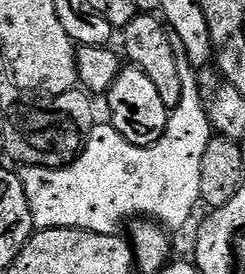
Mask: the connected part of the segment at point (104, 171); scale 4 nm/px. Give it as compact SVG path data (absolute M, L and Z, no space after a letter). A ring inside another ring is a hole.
M167 27L167 38L170 39L171 50L175 52L175 62L178 63L179 78L182 79L182 97L179 100L177 107L170 111L168 118L168 124L165 127L165 132L160 138L159 142L153 143L150 148L137 147L133 143L127 142L125 138L115 128L107 122L96 123L93 127L91 134L88 136L88 142L85 143L84 150L77 156L72 163L65 165L62 168L47 168L47 167L31 167L29 165L22 165L18 171L20 181L23 182L23 190L27 196L28 205L31 206L32 220L34 227L39 230L43 229L61 229L61 228L75 228L75 229L87 229L97 233L111 233L116 235L118 228L122 223L122 226L136 216L141 218L154 219L159 224L163 225L166 229L175 232L175 230L183 227L192 216L197 204L200 205L201 191L200 191L200 163L203 162L204 151L207 150L207 145L213 137L213 131L210 126L209 116L206 113L203 88L201 92L201 86L197 76L199 76L198 69L194 67L189 57L187 57L187 49L184 47L183 38L180 37L175 30L171 30Z

